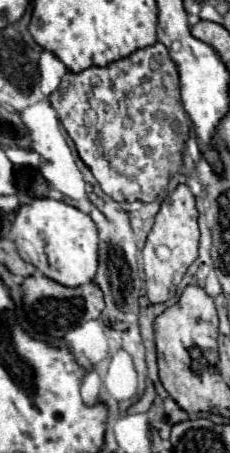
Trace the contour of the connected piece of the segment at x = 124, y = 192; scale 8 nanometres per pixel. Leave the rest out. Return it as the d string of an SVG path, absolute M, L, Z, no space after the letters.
M162 43L134 51L108 67L90 67L82 73L66 73L60 87L48 97L62 127L76 145L80 159L92 171L102 191L114 201L154 201L182 167L184 143L190 135L190 119L180 99L180 79L174 61Z

